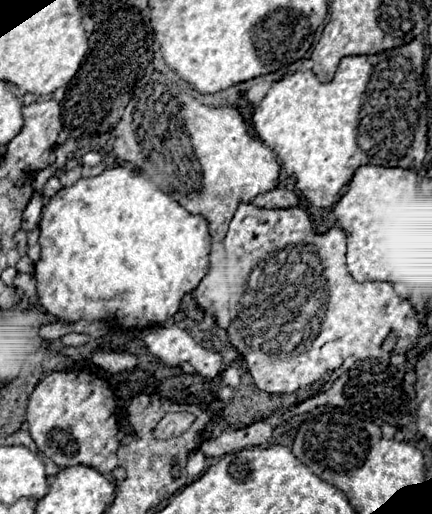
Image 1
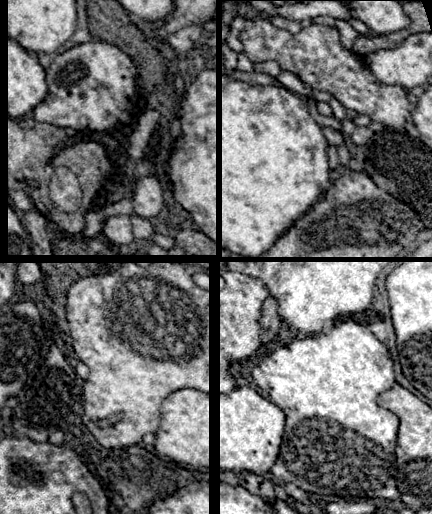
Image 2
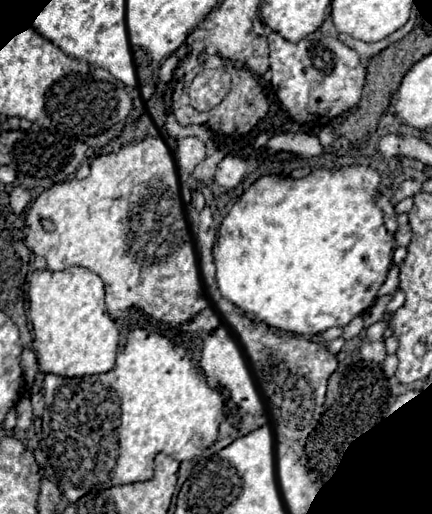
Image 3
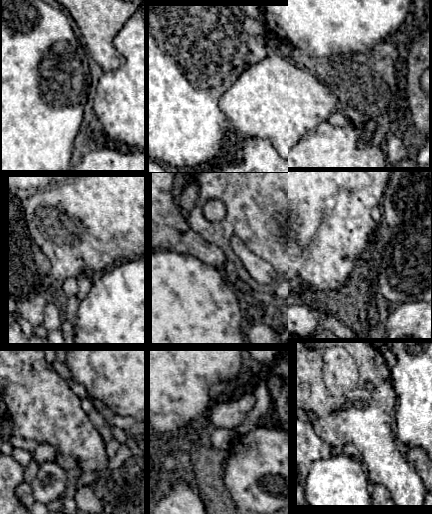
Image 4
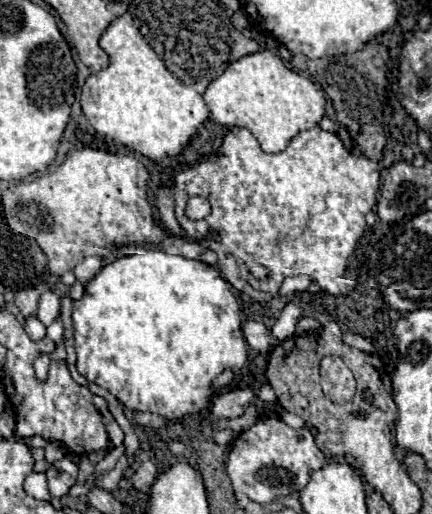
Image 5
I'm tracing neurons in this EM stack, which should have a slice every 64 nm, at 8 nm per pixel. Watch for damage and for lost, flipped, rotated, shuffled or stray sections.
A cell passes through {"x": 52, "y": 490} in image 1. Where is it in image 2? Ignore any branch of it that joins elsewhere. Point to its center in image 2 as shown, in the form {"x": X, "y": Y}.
{"x": 15, "y": 80}

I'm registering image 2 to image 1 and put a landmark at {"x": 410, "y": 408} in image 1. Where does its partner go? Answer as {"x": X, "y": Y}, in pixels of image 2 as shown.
{"x": 27, "y": 429}

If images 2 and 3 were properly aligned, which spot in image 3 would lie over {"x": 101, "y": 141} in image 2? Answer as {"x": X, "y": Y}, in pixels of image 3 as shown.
{"x": 267, "y": 104}

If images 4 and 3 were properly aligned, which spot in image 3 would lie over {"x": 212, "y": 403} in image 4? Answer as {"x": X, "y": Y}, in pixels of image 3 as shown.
{"x": 308, "y": 168}

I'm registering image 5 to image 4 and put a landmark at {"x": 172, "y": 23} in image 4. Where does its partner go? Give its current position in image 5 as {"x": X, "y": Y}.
{"x": 158, "y": 16}

